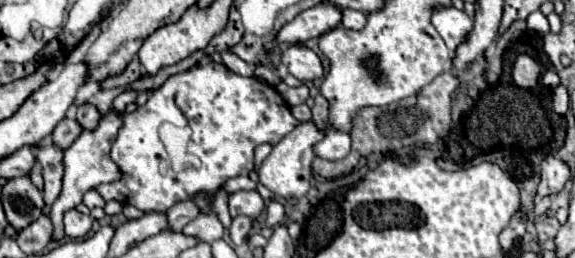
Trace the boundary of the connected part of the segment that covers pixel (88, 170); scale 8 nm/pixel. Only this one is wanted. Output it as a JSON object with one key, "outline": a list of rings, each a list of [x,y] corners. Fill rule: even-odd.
{"outline":[[[110,108],[102,118],[100,124],[94,130],[84,130],[74,144],[66,150],[64,154],[64,186],[60,192],[60,198],[52,206],[52,224],[54,224],[54,240],[60,240],[64,236],[64,226],[62,226],[62,214],[64,210],[74,208],[76,204],[82,202],[82,194],[86,190],[96,188],[102,182],[114,182],[122,178],[122,170],[116,166],[116,162],[110,158],[110,148],[118,136],[118,130],[122,126],[122,112],[116,112]]]}

